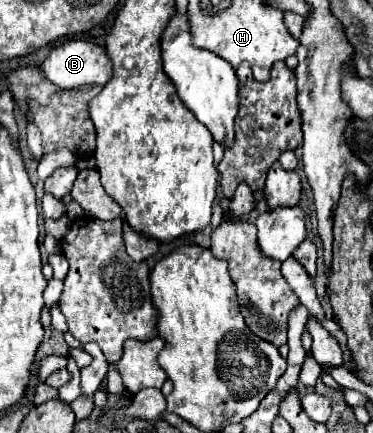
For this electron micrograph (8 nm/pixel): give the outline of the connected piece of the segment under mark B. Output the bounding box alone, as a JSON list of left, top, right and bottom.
[42,40,112,88]

